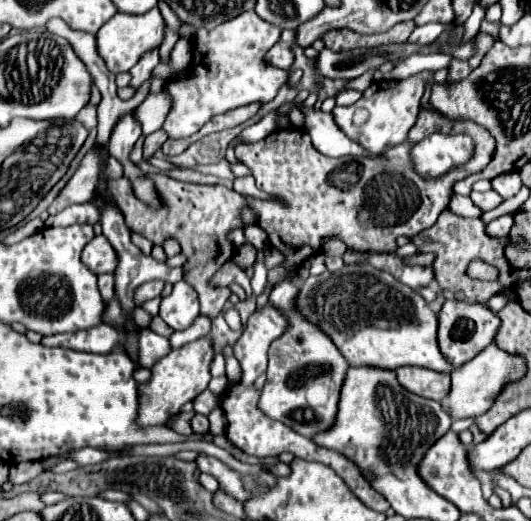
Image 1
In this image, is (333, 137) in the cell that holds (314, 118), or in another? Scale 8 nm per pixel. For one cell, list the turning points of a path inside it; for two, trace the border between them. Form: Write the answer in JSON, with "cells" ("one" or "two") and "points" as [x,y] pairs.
{"cells":"one","points":[[323,129]]}

